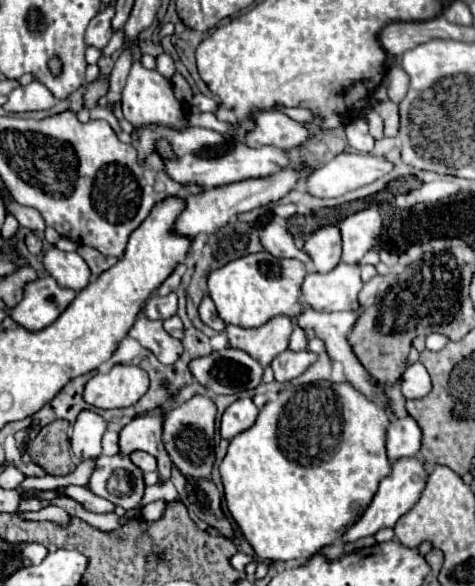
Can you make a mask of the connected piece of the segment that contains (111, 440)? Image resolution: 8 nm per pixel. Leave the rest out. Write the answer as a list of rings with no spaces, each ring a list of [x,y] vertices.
[[[107,430],[103,436],[103,452],[107,456],[115,456],[119,452],[119,434]]]

